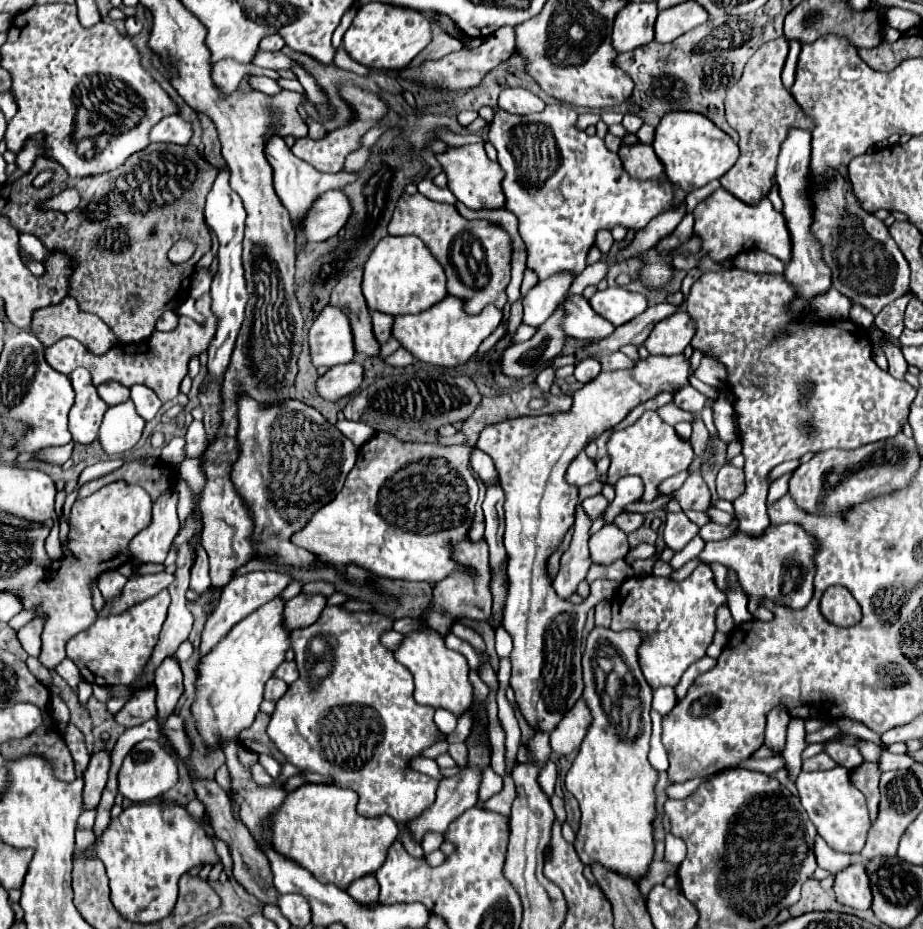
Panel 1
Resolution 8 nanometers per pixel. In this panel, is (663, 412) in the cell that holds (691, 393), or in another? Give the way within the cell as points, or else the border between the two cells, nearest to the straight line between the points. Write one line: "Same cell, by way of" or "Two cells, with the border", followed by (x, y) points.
Two cells, with the border (672, 402), (677, 407), (683, 409), (683, 411), (694, 413), (696, 416)

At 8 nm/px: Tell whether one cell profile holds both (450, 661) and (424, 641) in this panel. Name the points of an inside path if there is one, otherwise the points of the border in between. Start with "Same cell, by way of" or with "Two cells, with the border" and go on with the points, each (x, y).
Same cell, by way of (445, 666), (432, 667)

